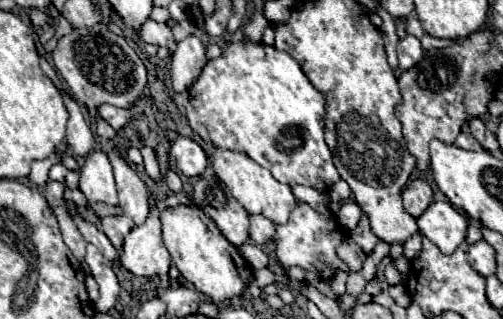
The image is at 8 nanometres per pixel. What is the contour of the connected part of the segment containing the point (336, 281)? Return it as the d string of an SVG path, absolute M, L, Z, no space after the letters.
M298 202L294 212L290 214L288 224L276 228L276 254L284 266L302 266L308 276L306 280L314 284L322 294L330 298L340 298L346 292L348 266L336 256L336 246L342 242L344 230L338 226L338 220L330 216L322 216L312 210L308 204Z

